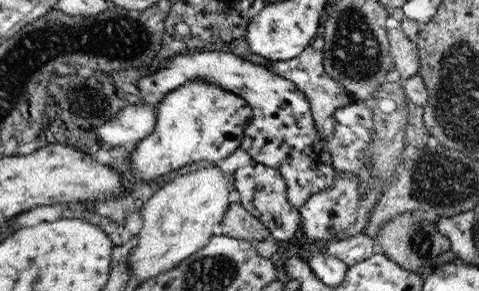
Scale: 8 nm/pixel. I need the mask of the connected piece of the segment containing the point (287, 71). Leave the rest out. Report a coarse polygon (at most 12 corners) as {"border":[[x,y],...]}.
{"border":[[311,45],[267,67],[311,101],[318,133],[330,140],[334,110],[353,95],[325,72]]}

